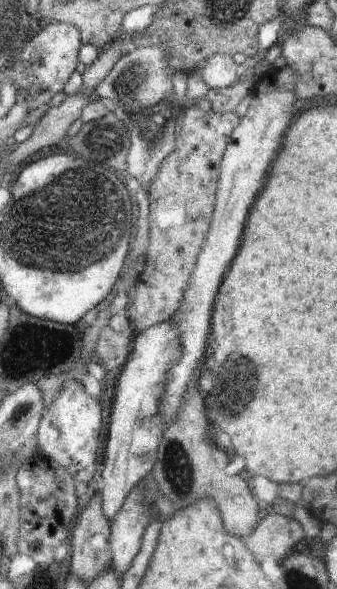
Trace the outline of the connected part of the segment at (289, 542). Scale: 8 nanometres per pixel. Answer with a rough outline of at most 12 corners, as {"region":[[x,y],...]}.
{"region":[[273,512],[242,540],[260,565],[305,537],[298,520]]}

